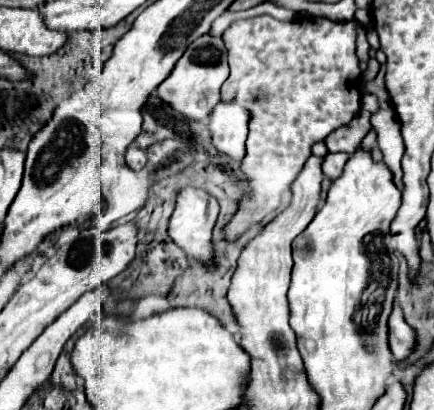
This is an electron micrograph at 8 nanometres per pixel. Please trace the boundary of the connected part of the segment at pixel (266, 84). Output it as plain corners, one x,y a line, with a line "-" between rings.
258,16
250,20
238,20
224,30
222,40
228,50
230,78
222,86
222,98
230,100
234,96
242,100
264,98
252,110
250,134
246,140
246,156
242,160
242,170
248,178
250,196
242,198
238,212
224,228
226,236
232,240
244,230
258,224
266,214
278,210
280,196
302,170
302,162
310,156
310,146
323,141
330,132
348,126
360,110
360,60
356,56
356,38
358,38
358,20
352,22
332,22
328,18
304,16
292,22
278,22
270,16

